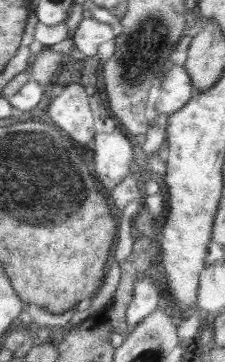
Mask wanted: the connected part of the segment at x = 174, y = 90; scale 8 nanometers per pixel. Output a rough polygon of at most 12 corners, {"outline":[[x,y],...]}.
{"outline":[[184,66],[161,81],[154,109],[170,116],[195,94]]}

